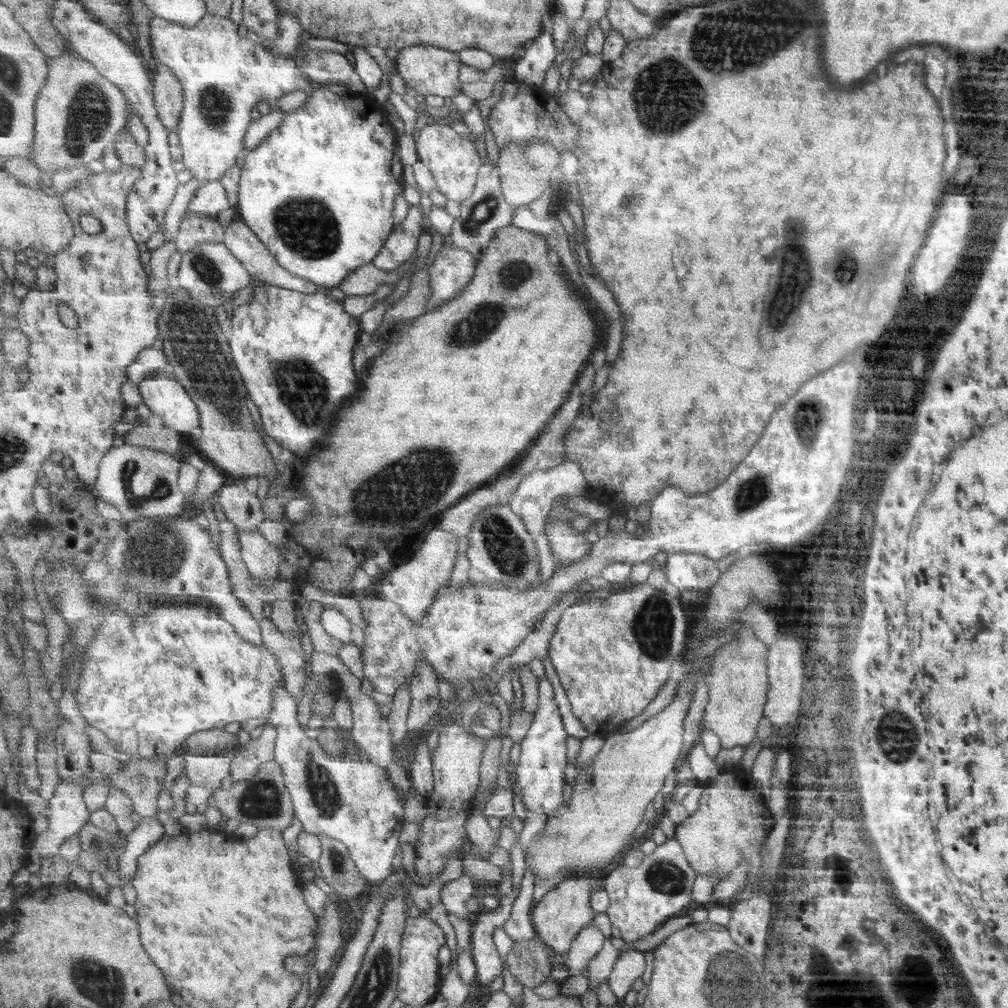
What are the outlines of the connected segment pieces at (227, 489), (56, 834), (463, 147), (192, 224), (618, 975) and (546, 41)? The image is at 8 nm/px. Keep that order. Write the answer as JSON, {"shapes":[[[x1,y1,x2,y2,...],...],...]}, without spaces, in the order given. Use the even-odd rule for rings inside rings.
{"shapes":[[[229,479,216,499,226,516,241,531,257,531,258,524,265,520,261,511,261,500,251,494,245,480]],[[61,780,55,797,49,801,47,830,34,838,34,851,40,858,55,858,68,838,78,836,87,826,91,812,84,799,84,788]],[[427,124,417,132,416,147,420,161,433,173,439,189,449,200,458,203,467,200,476,189,479,171,482,168,481,156,473,141,457,134,449,124]],[[188,213,180,224,174,243,182,254,203,246,205,242,224,242,226,229,216,218,197,213]],[[633,948,622,949,613,970,607,979,617,1001,627,996,635,980,640,979,645,972,645,953]],[[543,30,534,41,527,44,523,51,523,56,513,68,514,81,540,86,545,82,549,68,559,58,555,40,549,32]]]}

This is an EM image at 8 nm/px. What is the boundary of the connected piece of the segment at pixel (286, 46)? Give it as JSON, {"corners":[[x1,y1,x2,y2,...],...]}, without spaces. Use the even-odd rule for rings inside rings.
{"corners":[[278,8,280,33,277,40,270,44,271,50,275,50,275,55,281,57,293,58,298,55,301,48,301,36,303,36,303,27,298,18,292,12]]}

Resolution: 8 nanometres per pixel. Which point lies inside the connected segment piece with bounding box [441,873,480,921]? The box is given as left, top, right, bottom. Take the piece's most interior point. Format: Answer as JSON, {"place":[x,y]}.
{"place":[456,893]}

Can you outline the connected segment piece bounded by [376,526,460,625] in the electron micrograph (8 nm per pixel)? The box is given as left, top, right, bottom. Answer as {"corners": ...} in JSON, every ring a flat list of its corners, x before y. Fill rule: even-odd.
{"corners":[[441,527,431,530,410,561,399,566,385,569,376,579,379,585,380,598,399,603,403,612,418,625,424,618,427,609,435,602,439,591,446,586,455,568,457,555,460,554,458,538]]}

